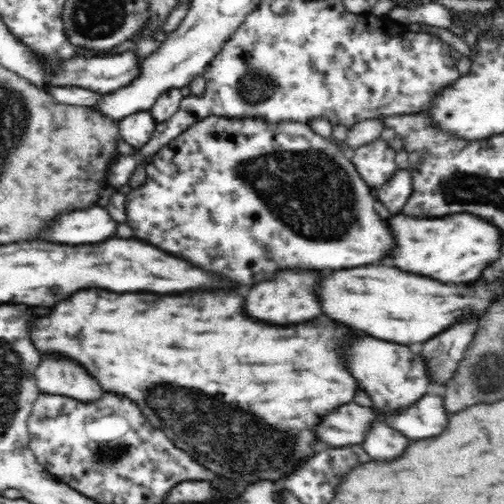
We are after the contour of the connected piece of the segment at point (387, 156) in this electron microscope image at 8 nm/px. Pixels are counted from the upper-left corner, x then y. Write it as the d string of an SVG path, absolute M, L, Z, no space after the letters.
M376 137L355 148L354 164L369 185L376 190L397 169L394 161L395 154L394 148L384 138Z

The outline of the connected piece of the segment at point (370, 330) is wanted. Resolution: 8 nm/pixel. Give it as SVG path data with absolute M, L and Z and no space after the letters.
M364 264L320 274L312 286L312 296L316 298L322 314L330 320L386 342L410 346L414 342L426 342L448 327L466 304L474 306L479 316L489 301L489 292L494 291L500 282L502 278L492 284L477 280L477 290L474 291L476 296L466 296L456 286L438 286L438 282L430 282L428 278L414 274L404 274L388 266Z

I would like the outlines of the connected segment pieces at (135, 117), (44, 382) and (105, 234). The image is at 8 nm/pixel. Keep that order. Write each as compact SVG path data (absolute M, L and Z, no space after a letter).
M151 109L137 110L119 120L122 139L140 150L154 136L157 127Z
M42 360L36 370L41 393L64 394L82 402L98 402L104 390L82 368L66 360Z
M96 204L62 216L45 240L67 245L100 244L118 236L118 223L106 207Z

